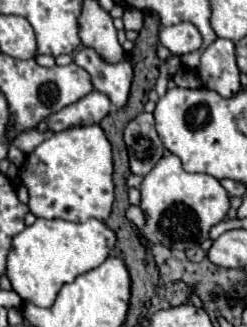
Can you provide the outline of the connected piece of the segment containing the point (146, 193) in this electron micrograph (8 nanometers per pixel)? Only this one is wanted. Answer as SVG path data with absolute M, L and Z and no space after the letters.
M165 154L141 184L141 210L147 216L143 234L149 242L159 242L173 250L187 250L203 242L209 228L225 218L229 194L217 178L209 174L189 174L175 154Z

